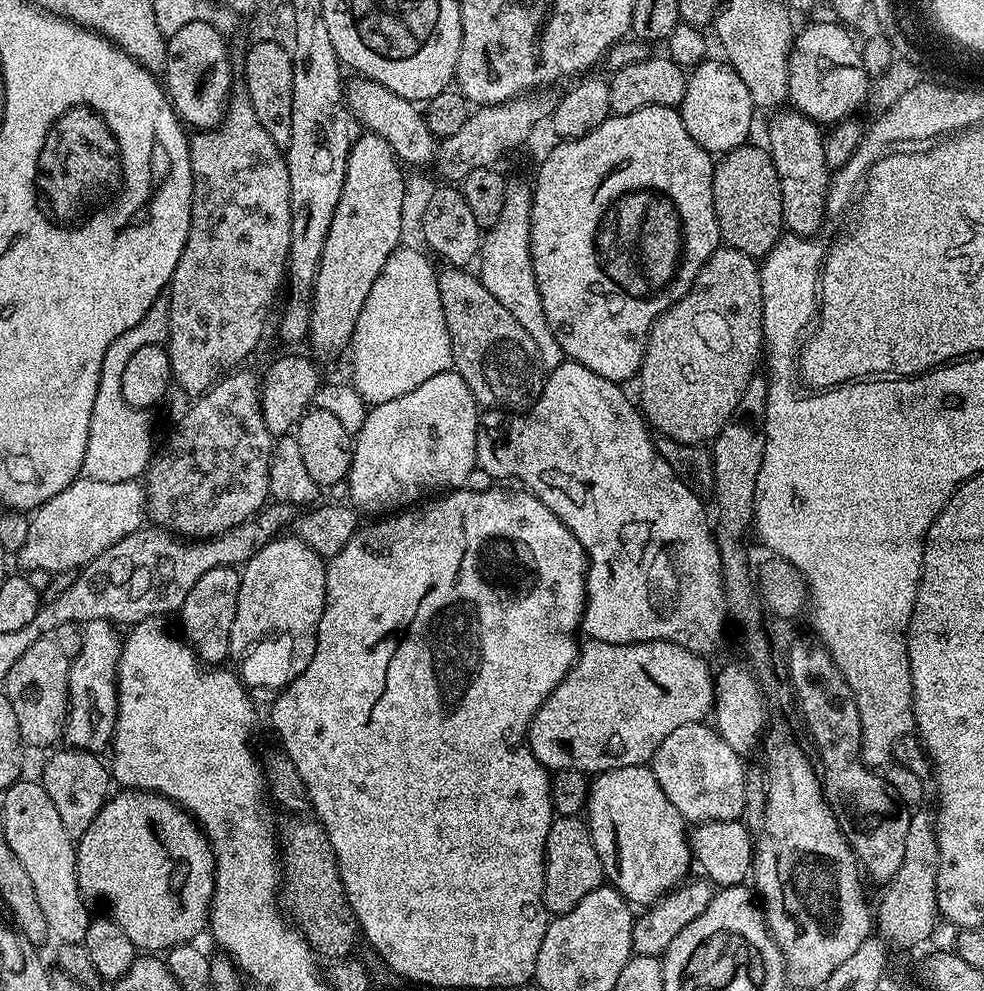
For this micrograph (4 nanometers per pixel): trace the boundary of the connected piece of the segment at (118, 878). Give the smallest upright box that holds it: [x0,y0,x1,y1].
[76,790,216,954]

